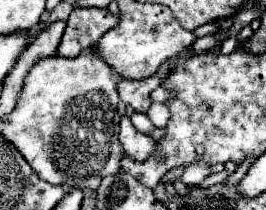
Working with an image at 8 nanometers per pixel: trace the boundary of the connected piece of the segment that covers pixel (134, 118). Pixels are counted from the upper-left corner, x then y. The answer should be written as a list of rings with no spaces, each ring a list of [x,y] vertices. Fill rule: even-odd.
[[[139,112],[131,114],[131,122],[133,122],[135,129],[143,134],[149,134],[155,128],[151,126],[149,118],[145,114],[139,114]]]

